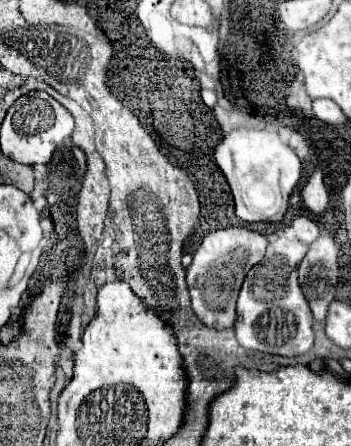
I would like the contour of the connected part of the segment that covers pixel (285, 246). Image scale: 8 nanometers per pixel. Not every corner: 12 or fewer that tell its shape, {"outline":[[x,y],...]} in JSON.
{"outline":[[280,236],[250,268],[236,340],[266,354],[314,346],[298,282],[308,246]]}

